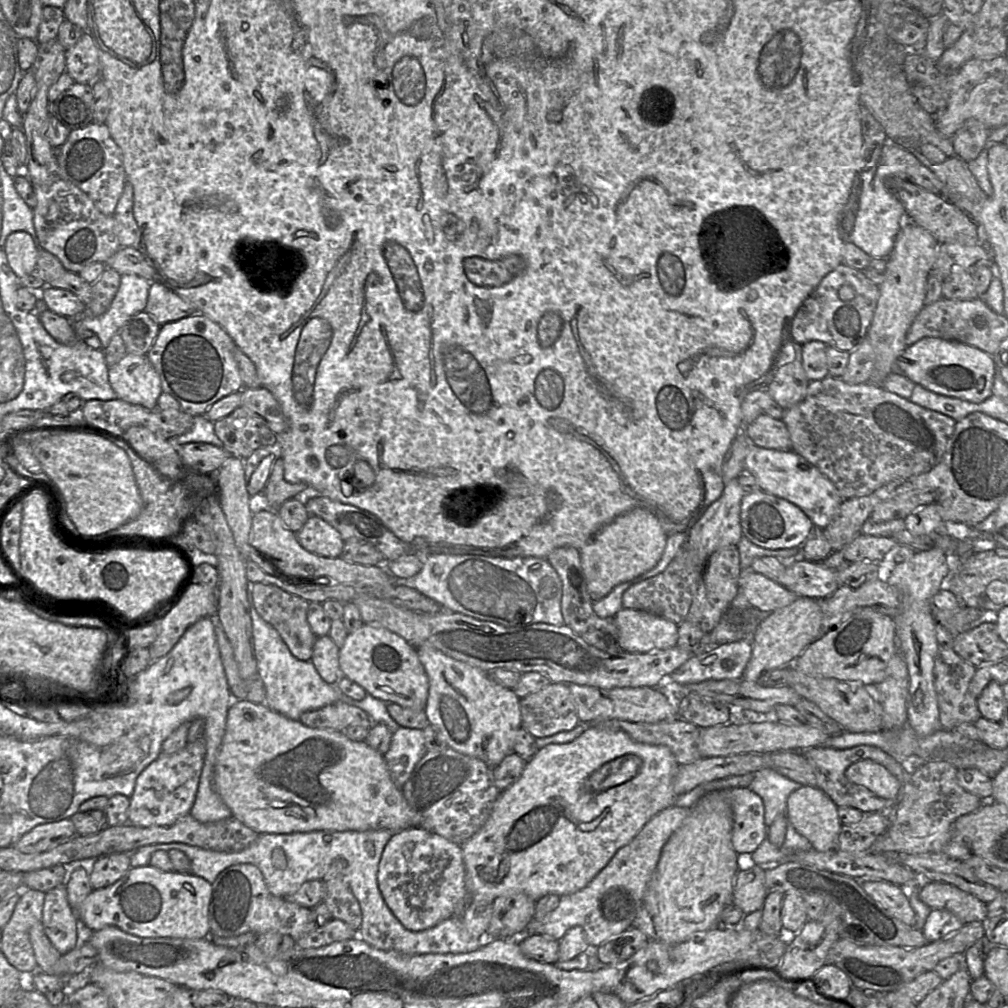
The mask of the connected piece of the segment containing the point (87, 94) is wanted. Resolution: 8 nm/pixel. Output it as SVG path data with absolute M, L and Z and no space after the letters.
M74 82L54 101L53 114L70 131L93 122L92 85Z

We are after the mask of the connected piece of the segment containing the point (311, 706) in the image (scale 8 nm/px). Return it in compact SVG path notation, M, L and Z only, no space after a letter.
M248 582L247 600L252 622L257 670L264 683L266 705L289 719L300 721L301 715L305 712L320 709L337 701L343 701L352 706L359 707L370 716L374 724L382 723L394 734L400 726L390 716L385 702L373 697L369 693L360 701L351 699L339 692L335 685L326 683L318 674L311 661L301 661L291 654L278 631L264 621L255 609L252 597L252 585Z

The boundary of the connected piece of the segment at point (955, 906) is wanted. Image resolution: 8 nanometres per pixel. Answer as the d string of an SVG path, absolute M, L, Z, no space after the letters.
M924 882L919 898L931 909L950 911L964 924L982 922L990 913L989 904L948 882Z

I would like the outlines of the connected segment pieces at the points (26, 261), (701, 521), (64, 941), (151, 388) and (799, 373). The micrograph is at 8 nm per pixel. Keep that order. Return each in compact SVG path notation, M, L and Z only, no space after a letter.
M11 233L6 239L5 252L10 267L19 279L37 269L38 250L29 233Z
M732 479L724 484L724 490L721 496L712 503L695 521L687 531L687 545L702 553L705 560L718 549L738 545L742 534L740 524L741 501L746 493L741 488L738 479Z
M65 884L46 892L42 923L47 937L61 955L86 942L87 930L82 928L70 906Z
M127 353L116 365L109 367L108 375L118 399L147 409L157 408L162 393L161 381L147 354Z
M787 339L780 348L773 368L774 376L766 387L773 400L784 410L800 402L806 395L810 381L802 365L802 345Z

